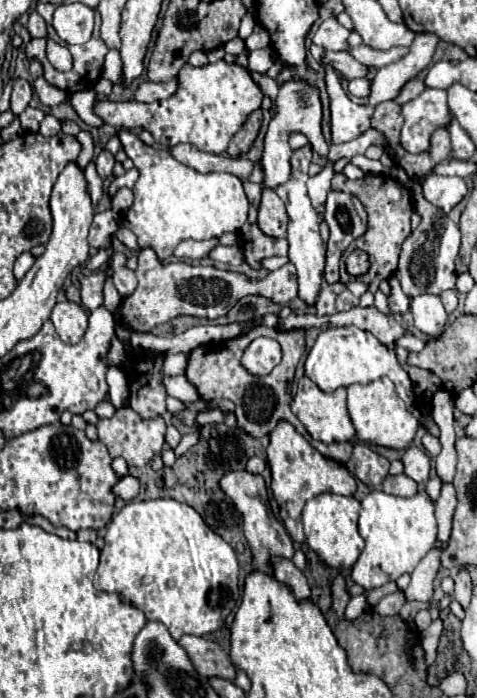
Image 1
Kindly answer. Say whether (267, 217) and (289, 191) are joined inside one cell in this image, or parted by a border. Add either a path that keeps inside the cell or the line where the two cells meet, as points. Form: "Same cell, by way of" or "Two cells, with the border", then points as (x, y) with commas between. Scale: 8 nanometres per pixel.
Two cells, with the border (275, 190), (275, 193), (285, 204), (288, 213), (286, 238)

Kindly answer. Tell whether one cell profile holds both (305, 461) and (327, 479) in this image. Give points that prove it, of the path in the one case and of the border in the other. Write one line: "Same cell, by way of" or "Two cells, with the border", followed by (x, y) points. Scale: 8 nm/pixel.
Same cell, by way of (321, 465)

